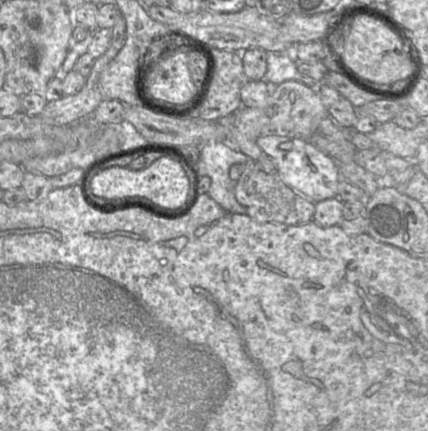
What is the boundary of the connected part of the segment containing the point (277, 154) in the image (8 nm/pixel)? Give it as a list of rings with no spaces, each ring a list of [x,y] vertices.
[[[267,135],[257,139],[261,150],[270,156],[276,166],[276,173],[290,188],[313,203],[337,197],[341,181],[339,164],[328,154],[308,141],[288,136]]]

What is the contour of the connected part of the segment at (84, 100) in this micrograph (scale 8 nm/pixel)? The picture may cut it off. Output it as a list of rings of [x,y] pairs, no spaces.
[[[118,11],[118,20],[111,29],[111,42],[106,52],[94,60],[91,72],[83,88],[76,94],[47,102],[40,117],[48,125],[62,127],[74,124],[93,115],[102,102],[99,89],[100,75],[108,63],[118,54],[125,43],[126,23]]]

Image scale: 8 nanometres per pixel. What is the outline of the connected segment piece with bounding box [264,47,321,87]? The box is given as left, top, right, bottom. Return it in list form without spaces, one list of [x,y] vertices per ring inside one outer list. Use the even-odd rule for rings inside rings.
[[[290,47],[288,52],[267,53],[267,72],[264,81],[270,86],[276,86],[289,80],[302,82],[309,87],[321,84],[301,74],[297,68],[297,62],[293,55],[293,47]]]

